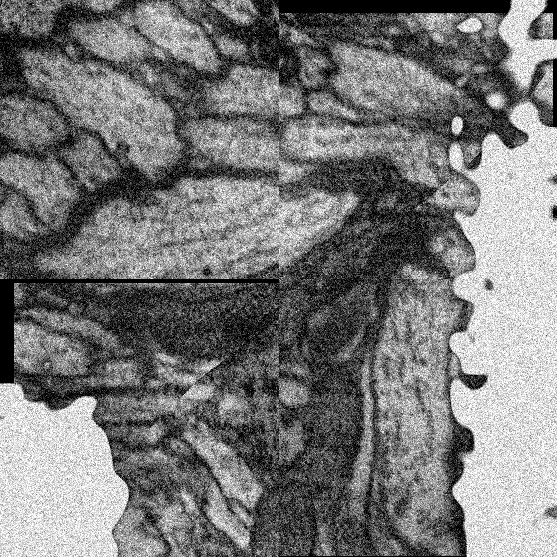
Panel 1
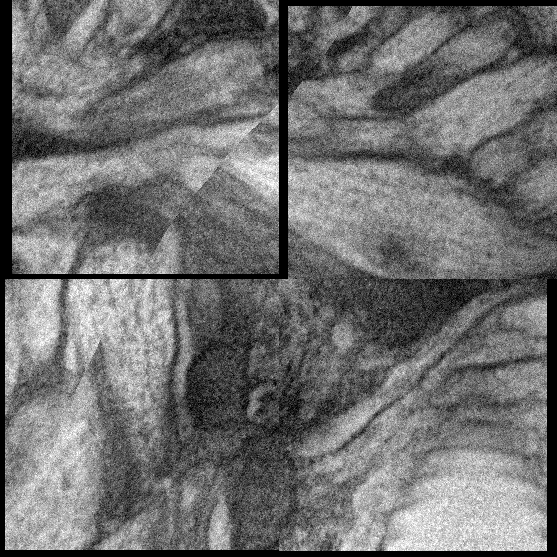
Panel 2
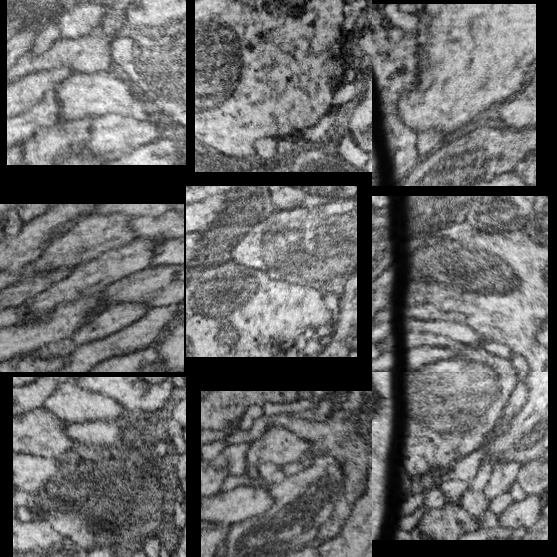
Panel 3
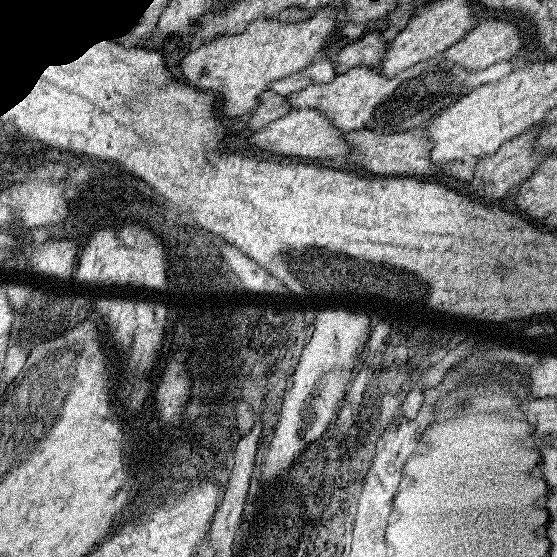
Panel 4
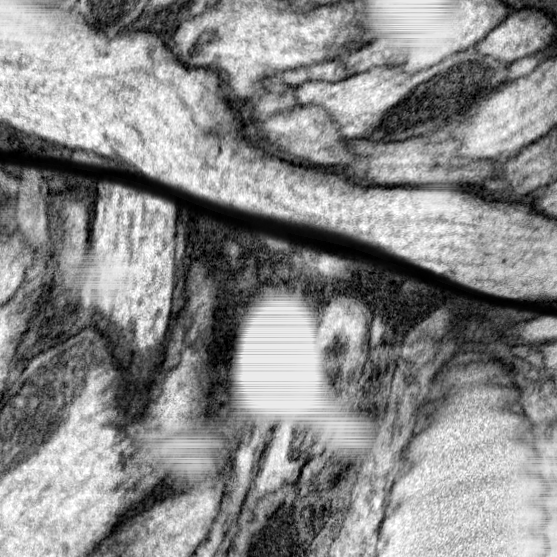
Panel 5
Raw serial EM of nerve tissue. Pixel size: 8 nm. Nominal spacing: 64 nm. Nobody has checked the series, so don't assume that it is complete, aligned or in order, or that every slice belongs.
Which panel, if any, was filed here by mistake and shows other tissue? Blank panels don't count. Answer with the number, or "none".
3

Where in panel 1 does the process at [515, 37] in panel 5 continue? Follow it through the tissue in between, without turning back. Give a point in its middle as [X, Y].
[105, 38]

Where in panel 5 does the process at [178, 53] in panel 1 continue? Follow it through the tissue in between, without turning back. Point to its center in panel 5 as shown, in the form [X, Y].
[471, 16]

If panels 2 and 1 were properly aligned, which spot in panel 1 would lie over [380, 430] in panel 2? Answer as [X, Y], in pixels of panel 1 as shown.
[183, 462]

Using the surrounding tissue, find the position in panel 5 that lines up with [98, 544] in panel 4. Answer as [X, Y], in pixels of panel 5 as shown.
[95, 541]

